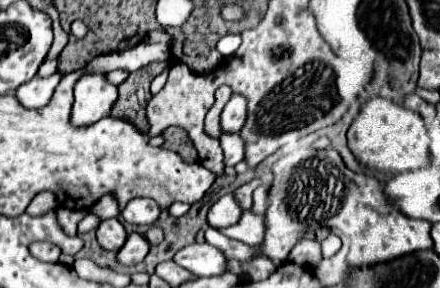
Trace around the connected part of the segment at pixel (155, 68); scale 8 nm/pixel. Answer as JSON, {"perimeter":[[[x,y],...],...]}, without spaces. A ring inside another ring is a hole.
{"perimeter":[[[162,61],[156,65],[148,65],[148,69],[140,69],[136,73],[130,73],[124,83],[118,85],[118,101],[112,107],[112,117],[128,119],[140,133],[148,133],[148,121],[144,103],[150,101],[150,83],[156,77],[156,73],[164,71],[170,61]]]}

